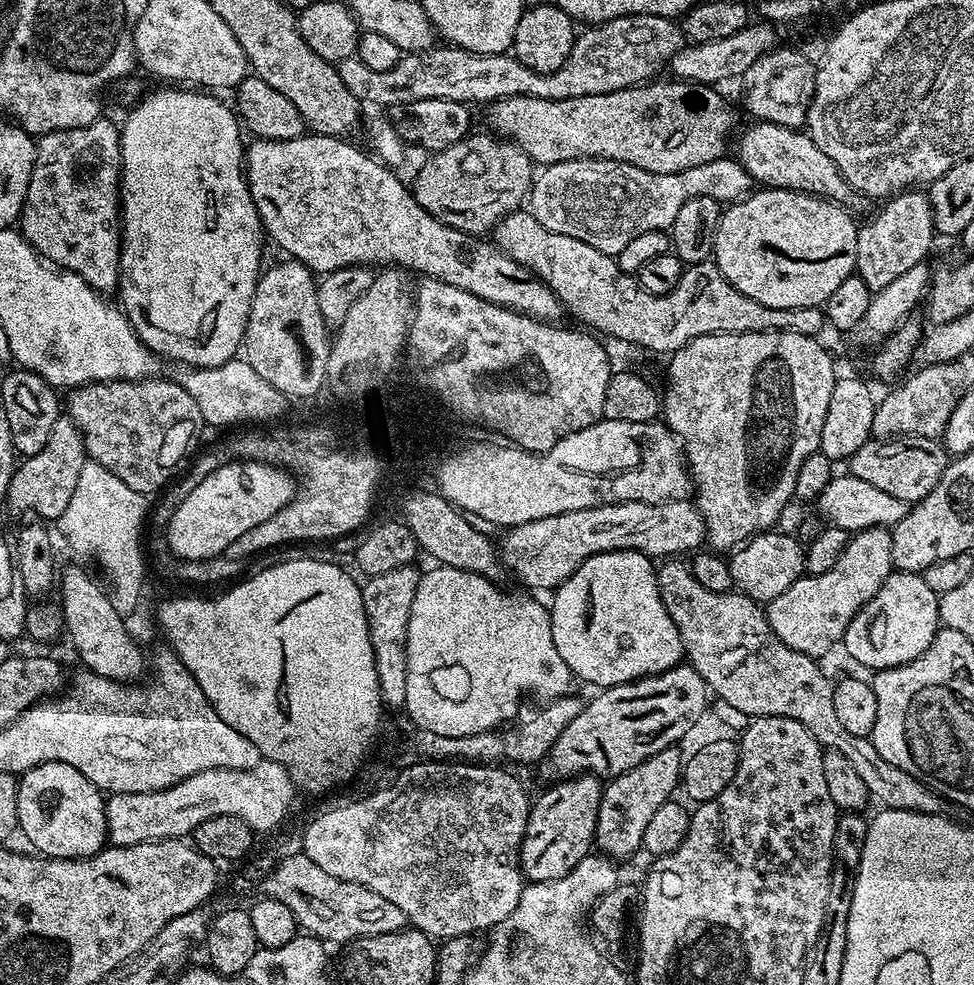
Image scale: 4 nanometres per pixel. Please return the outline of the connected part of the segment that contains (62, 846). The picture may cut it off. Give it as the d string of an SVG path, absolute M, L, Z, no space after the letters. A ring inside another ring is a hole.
M46 762L34 766L19 777L18 818L19 831L33 844L35 851L45 858L53 860L82 860L86 856L95 856L105 847L110 836L110 821L106 807L105 793L94 787L77 768L66 762Z

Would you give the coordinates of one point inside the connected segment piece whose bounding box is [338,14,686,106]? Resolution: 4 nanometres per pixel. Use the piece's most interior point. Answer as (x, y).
(629, 51)

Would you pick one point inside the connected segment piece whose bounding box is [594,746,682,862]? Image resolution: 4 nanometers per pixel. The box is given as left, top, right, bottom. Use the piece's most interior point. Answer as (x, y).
(628, 802)

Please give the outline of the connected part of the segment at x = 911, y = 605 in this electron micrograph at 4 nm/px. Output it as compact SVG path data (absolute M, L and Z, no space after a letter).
M893 571L882 582L882 590L858 610L844 632L842 648L845 648L855 663L879 670L902 666L916 660L930 642L934 642L940 622L940 602L934 590L926 586L919 572Z

